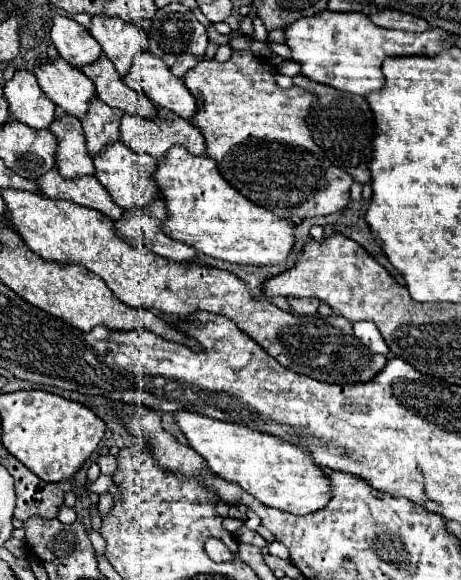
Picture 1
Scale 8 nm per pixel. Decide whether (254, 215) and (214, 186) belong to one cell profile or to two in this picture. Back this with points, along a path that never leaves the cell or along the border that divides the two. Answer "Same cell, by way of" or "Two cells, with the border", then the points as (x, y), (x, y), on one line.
Same cell, by way of (224, 211)

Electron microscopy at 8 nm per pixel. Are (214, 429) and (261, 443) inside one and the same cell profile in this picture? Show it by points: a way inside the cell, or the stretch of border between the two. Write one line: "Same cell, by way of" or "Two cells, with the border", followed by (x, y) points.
Same cell, by way of (257, 449)

